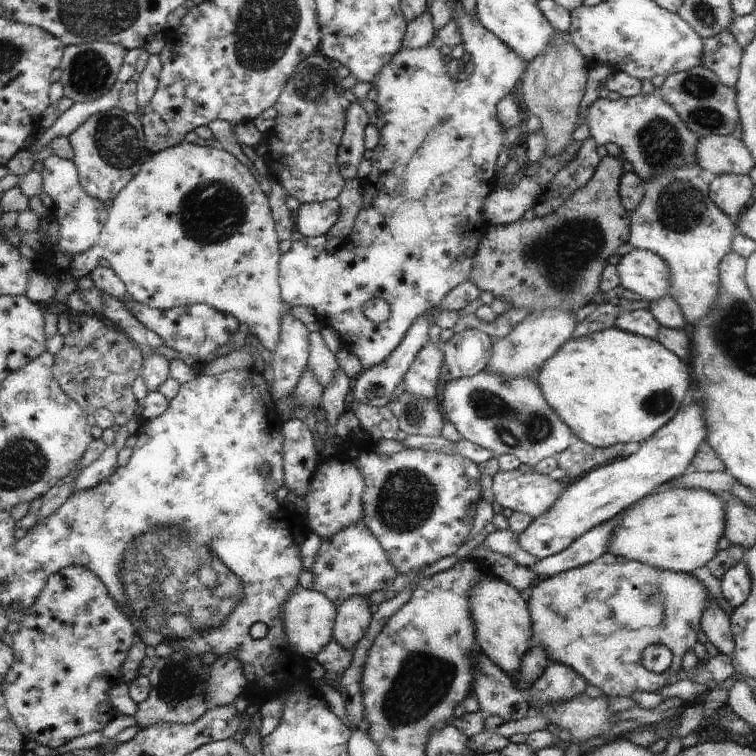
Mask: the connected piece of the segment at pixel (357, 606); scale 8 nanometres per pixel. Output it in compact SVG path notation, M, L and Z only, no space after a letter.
M359 595L348 598L340 604L336 616L334 639L348 651L353 651L357 642L365 638L371 624L371 605L369 597Z

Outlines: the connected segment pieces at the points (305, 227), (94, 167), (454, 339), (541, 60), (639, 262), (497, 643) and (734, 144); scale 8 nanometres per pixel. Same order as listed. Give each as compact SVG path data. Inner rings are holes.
M338 199L317 203L303 203L298 207L296 226L303 237L320 237L329 234L341 214Z
M113 107L91 115L68 137L75 151L74 161L78 166L83 188L87 194L101 202L115 200L123 187L141 172L151 154L146 145L142 119L136 113L128 113L122 108Z
M477 329L456 332L441 348L449 374L460 379L485 370L491 340Z
M553 31L550 45L527 64L525 75L521 78L521 98L529 114L539 118L540 128L545 136L543 155L550 157L559 154L571 141L571 133L577 122L577 108L583 98L587 71L590 65L579 51L568 41L567 32Z
M631 249L612 260L616 275L626 293L647 302L668 296L667 265L655 253L645 249Z
M484 575L478 585L475 585L473 592L469 594L469 614L475 626L475 640L481 652L495 666L505 671L509 678L518 673L521 668L521 658L525 656L529 648L530 640L530 613L526 602L519 597L519 592L514 587L509 586L505 581L498 579L493 575Z
M730 135L698 137L694 157L695 164L715 175L747 175L755 164L745 145Z

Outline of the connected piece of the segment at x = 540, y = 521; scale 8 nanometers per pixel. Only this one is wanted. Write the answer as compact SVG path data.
M694 397L687 406L683 407L683 410L679 410L671 420L668 420L665 426L658 428L655 434L647 439L647 442L641 442L638 450L630 454L629 458L625 457L615 460L609 463L609 466L601 466L601 468L586 472L576 480L565 482L562 493L554 504L550 506L550 509L535 517L523 532L516 535L519 548L538 559L557 554L565 550L574 540L577 540L588 530L606 523L628 506L643 498L643 496L650 495L653 490L656 490L656 486L659 487L660 484L667 482L667 480L673 480L681 472L687 472L690 468L691 457L695 454L695 450L698 449L698 444L705 438L705 429L701 416L702 407L698 406L697 397Z

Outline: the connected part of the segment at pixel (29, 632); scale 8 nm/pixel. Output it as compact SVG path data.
M70 566L62 568L58 573L50 576L41 596L34 601L34 605L26 612L24 619L19 623L18 631L12 637L11 648L15 653L15 662L11 670L4 676L4 685L2 686L3 694L6 695L7 708L10 710L15 724L27 739L37 742L37 745L59 748L59 746L65 746L67 742L71 742L73 738L103 730L117 716L118 712L107 692L113 688L113 684L123 683L121 668L123 668L123 662L127 660L127 654L129 654L131 646L137 640L137 631L134 623L130 620L115 598L110 595L110 590L107 588L106 583L103 582L103 579L99 578L98 574L93 573L87 567Z

